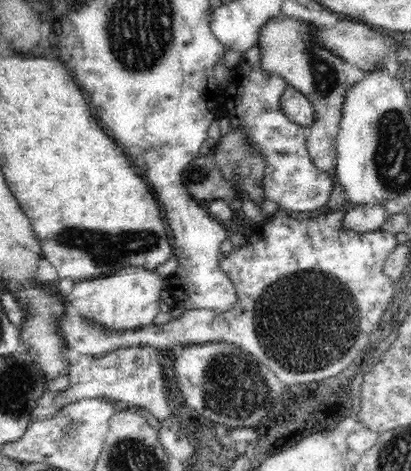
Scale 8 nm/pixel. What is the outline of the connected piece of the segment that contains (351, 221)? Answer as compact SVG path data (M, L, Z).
M358 204L352 206L344 215L343 229L357 233L382 231L389 215L382 204Z

